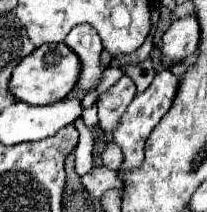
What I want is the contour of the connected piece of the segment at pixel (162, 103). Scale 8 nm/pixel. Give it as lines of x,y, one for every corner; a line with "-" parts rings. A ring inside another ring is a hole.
161,71
155,75
153,83
143,91
139,93
131,105
127,107
127,111
123,113
123,119
121,119
121,125
117,127
117,133
113,133
113,139
115,143
121,147
123,155
125,155
125,161
121,165
121,169
133,169
137,165
141,165
143,161
143,145
149,137
149,133
153,131
153,127
161,121
161,117
171,109
171,103
173,103
173,97
177,93
177,85
179,85
179,77
175,77
171,71

